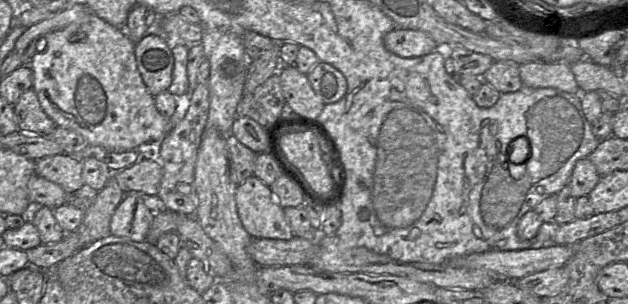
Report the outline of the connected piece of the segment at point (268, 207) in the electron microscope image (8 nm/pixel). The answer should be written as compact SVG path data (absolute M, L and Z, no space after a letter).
M256 176L247 178L236 189L239 218L253 239L289 240L294 233L270 186Z

